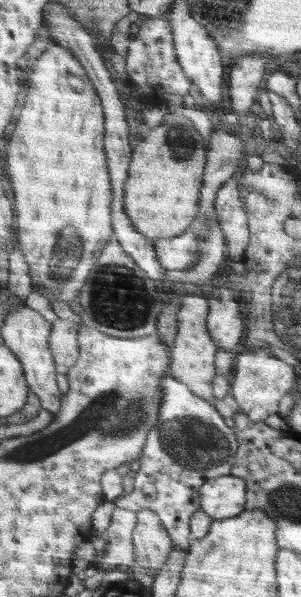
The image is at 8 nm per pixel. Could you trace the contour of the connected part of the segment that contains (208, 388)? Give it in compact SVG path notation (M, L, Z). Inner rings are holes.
M190 289L184 296L184 304L180 311L180 328L176 346L173 352L173 365L171 374L175 378L184 381L190 388L201 397L209 401L214 400L215 390L214 381L218 375L218 357L219 349L212 333L209 333L207 327L207 315L211 311L211 305L207 301L205 289Z

